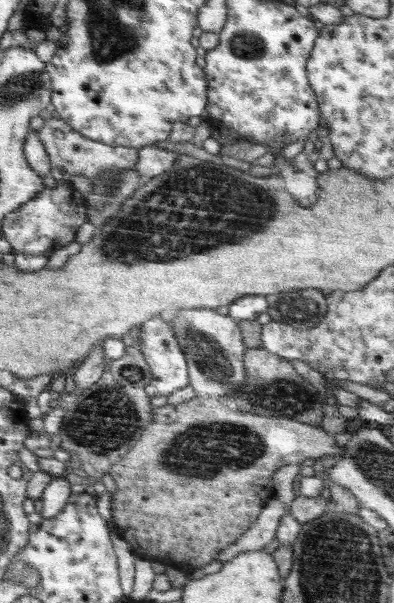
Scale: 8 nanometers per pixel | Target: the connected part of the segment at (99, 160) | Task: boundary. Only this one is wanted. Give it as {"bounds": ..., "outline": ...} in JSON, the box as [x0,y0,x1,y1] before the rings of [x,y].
{"bounds":[36,115,140,180],"outline":[[[55,115],[52,119],[46,120],[42,128],[36,132],[37,138],[43,143],[43,147],[47,151],[50,165],[57,175],[65,177],[79,175],[85,176],[89,180],[95,180],[112,168],[115,170],[135,169],[136,164],[138,164],[138,158],[140,158],[139,149],[111,146],[88,138],[85,135],[81,135],[79,131],[73,130],[68,122]]]}

